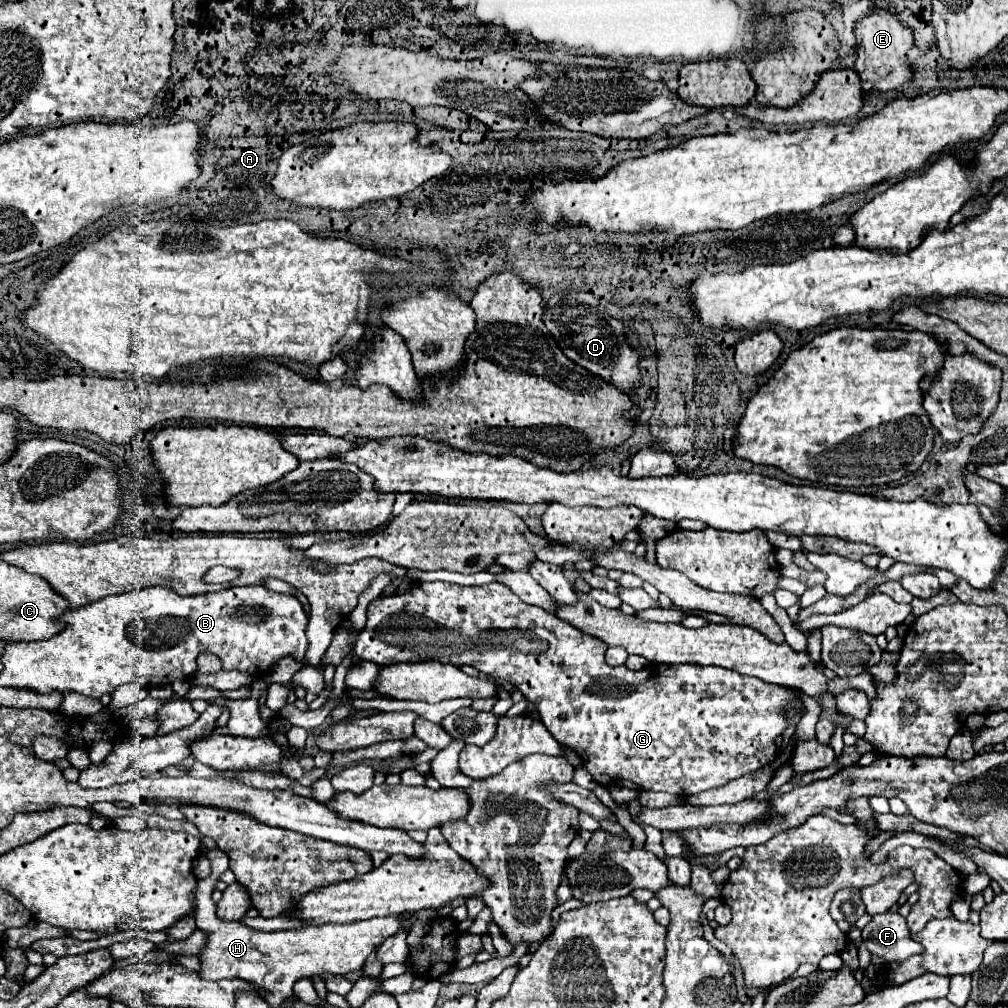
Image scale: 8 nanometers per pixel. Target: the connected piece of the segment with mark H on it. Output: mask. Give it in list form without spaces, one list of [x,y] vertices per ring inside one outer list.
[[[208,849],[206,857],[212,863],[212,871],[206,879],[198,881],[198,915],[196,915],[196,927],[202,931],[208,931],[208,943],[198,955],[202,961],[200,975],[202,979],[252,979],[252,983],[258,983],[262,991],[270,991],[268,1003],[272,1007],[278,1007],[286,995],[292,993],[294,981],[306,975],[322,975],[322,973],[346,973],[354,971],[364,965],[366,957],[372,953],[372,949],[378,947],[384,939],[396,935],[402,931],[402,925],[406,923],[408,929],[412,929],[418,923],[416,913],[408,915],[388,915],[388,917],[374,917],[366,921],[354,921],[354,923],[324,923],[324,925],[310,925],[290,931],[254,931],[242,923],[224,923],[216,917],[216,911],[212,905],[216,905],[210,895],[216,889],[216,883],[220,881],[220,875],[228,869],[228,857],[220,849]]]

